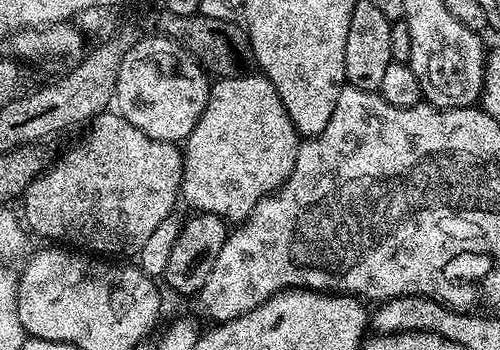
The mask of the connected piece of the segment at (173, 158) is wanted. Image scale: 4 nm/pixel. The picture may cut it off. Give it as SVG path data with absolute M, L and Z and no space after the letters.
M106 110L93 117L88 128L89 133L74 148L67 149L58 160L56 157L51 166L36 176L31 186L27 186L23 197L24 223L30 233L38 232L49 239L46 241L60 242L89 254L136 253L143 242L155 234L159 222L170 219L177 200L179 204L182 149L174 141L156 140L143 134L143 130L131 126L131 122L113 110Z

